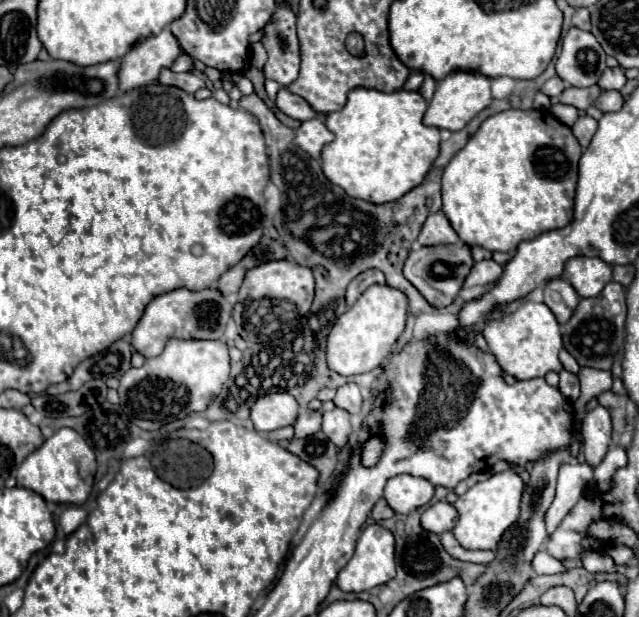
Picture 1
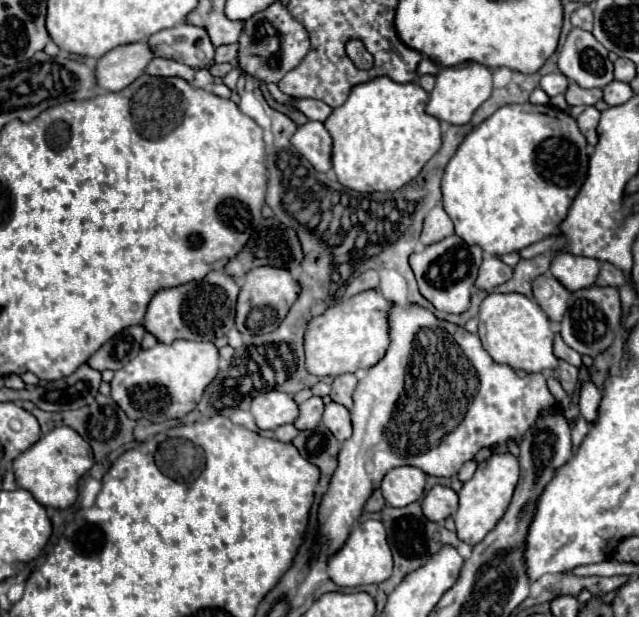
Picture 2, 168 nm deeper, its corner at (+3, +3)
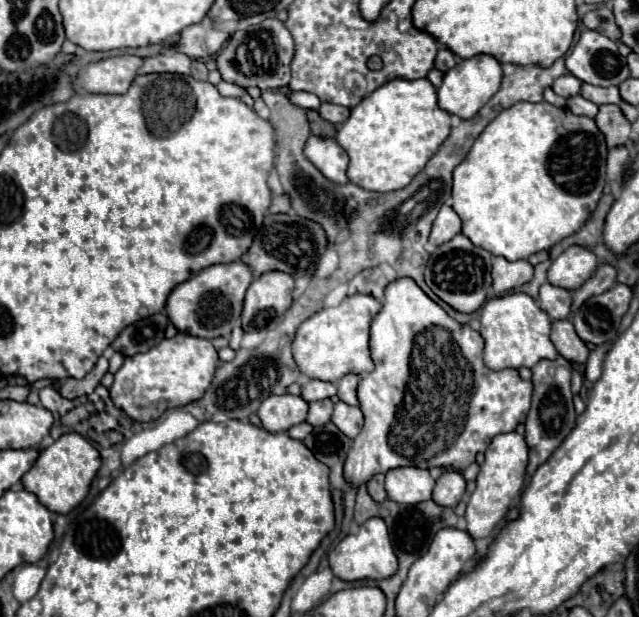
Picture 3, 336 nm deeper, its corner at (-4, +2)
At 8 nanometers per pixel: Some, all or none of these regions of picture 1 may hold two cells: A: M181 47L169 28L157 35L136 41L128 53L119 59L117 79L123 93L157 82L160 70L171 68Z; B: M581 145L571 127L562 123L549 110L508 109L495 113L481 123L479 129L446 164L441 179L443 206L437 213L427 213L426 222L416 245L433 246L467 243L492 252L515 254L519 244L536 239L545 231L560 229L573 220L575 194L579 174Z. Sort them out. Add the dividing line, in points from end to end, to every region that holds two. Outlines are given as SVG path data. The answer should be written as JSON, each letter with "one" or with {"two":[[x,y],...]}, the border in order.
{"A":"one","B":{"two":[[440,210],[447,216],[447,220],[461,241]]}}

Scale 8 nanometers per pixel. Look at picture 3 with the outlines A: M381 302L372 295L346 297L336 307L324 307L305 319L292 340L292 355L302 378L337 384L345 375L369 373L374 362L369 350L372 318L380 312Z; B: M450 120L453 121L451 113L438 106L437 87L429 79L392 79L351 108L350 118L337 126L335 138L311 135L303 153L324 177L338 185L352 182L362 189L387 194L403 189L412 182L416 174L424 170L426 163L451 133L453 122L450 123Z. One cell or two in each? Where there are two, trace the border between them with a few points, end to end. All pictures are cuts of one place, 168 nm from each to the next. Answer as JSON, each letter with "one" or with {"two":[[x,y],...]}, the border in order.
{"A":"one","B":{"two":[[335,138],[337,144],[348,157],[346,175],[349,181]]}}

